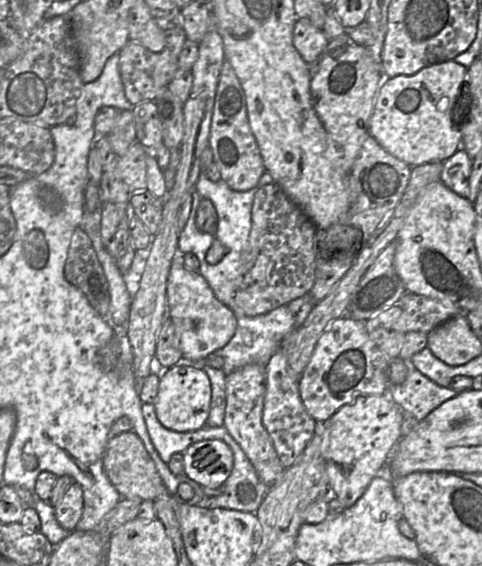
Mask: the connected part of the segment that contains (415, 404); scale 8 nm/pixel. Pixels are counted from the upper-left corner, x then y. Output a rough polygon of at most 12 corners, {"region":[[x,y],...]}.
{"region":[[410,366],[387,394],[405,415],[421,421],[458,393]]}

